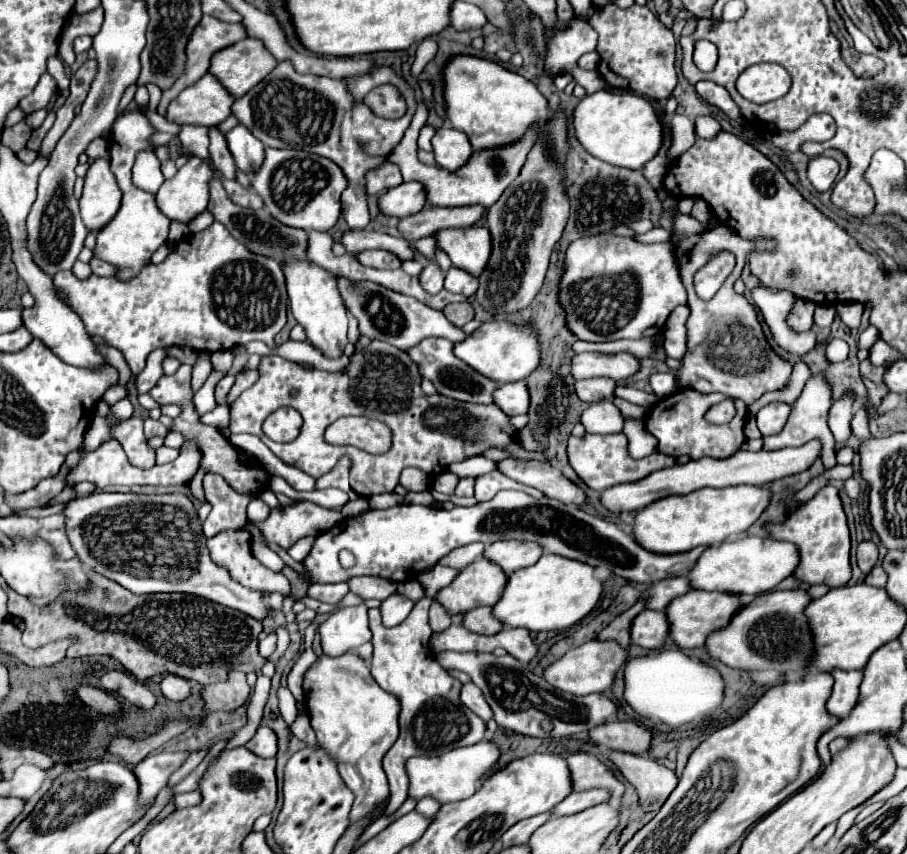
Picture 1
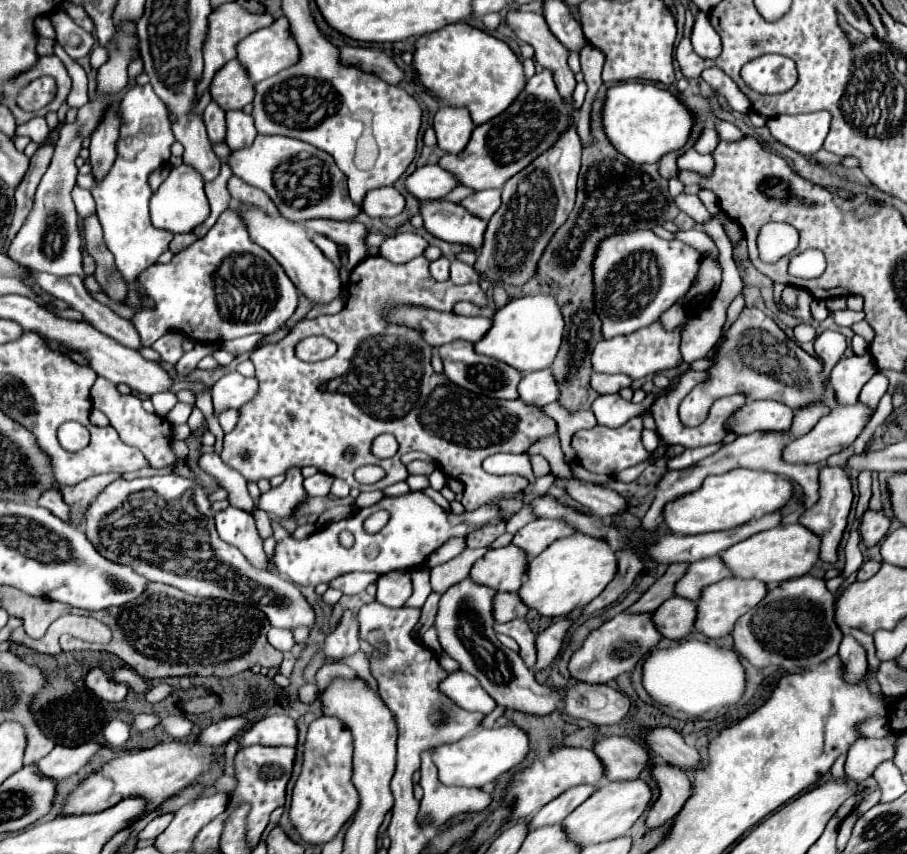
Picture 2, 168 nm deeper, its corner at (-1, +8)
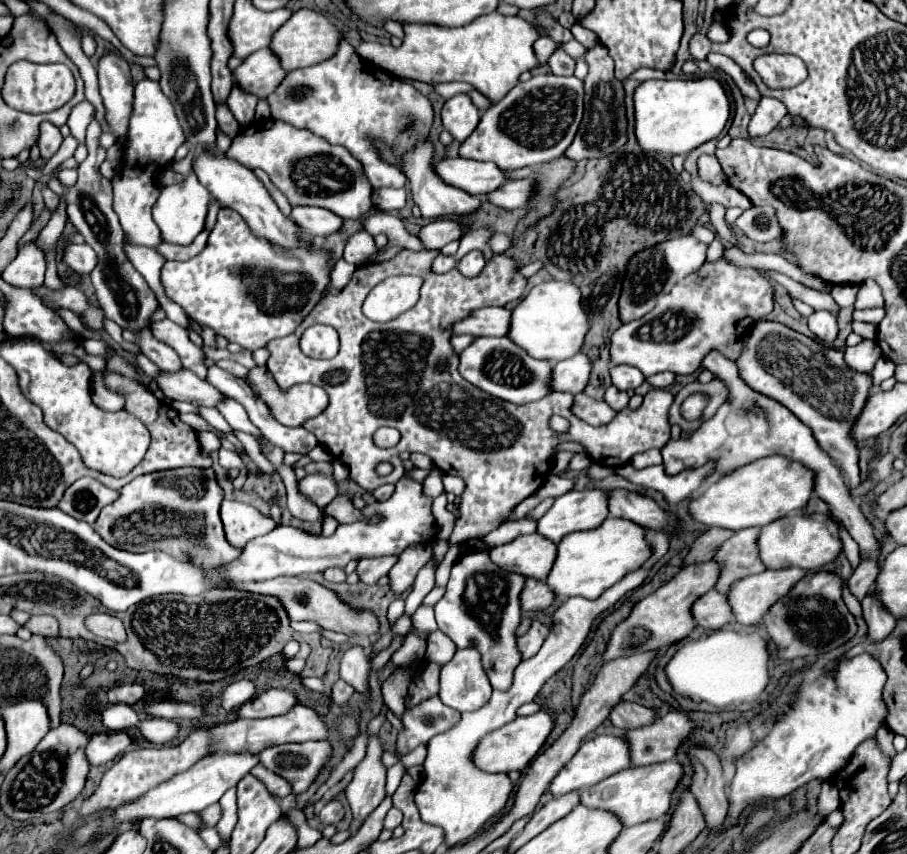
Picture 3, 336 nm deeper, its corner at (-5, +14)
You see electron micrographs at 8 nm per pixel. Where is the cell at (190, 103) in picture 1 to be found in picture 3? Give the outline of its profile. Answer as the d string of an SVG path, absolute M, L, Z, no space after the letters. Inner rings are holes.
M259 49L243 59L243 63L233 71L233 81L243 89L243 93L253 93L265 99L275 91L279 81L283 81L285 71L281 69L277 57L271 49Z

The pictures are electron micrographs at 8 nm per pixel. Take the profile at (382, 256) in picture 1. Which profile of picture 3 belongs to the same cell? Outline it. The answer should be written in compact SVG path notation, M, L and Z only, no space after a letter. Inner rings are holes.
M437 219L437 221L421 227L421 231L419 231L417 237L421 239L421 243L423 243L425 249L441 249L449 241L461 239L461 233L463 233L463 229L455 221Z

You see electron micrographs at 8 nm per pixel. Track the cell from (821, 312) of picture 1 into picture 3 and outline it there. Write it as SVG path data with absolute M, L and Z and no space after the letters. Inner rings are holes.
M879 307L879 309L855 309L853 311L853 319L855 321L867 321L867 323L879 323L885 315L885 309Z

